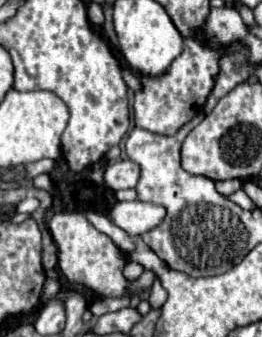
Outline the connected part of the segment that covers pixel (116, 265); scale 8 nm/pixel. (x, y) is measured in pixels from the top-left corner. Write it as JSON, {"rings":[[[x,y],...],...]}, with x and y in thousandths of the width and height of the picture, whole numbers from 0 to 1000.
{"rings":[[[214,632],[191,650],[183,680],[198,691],[198,709],[221,727],[221,792],[267,840],[321,846],[397,881],[466,881],[481,852],[496,852],[496,869],[511,869],[511,864],[542,864],[580,846],[580,834],[588,834],[580,804],[550,804],[550,816],[534,828],[519,828],[511,840],[489,840],[473,828],[466,798],[473,798],[481,774],[458,757],[458,739],[435,727],[435,715],[412,697],[382,691],[328,650],[328,638],[313,638],[313,632]]]}

